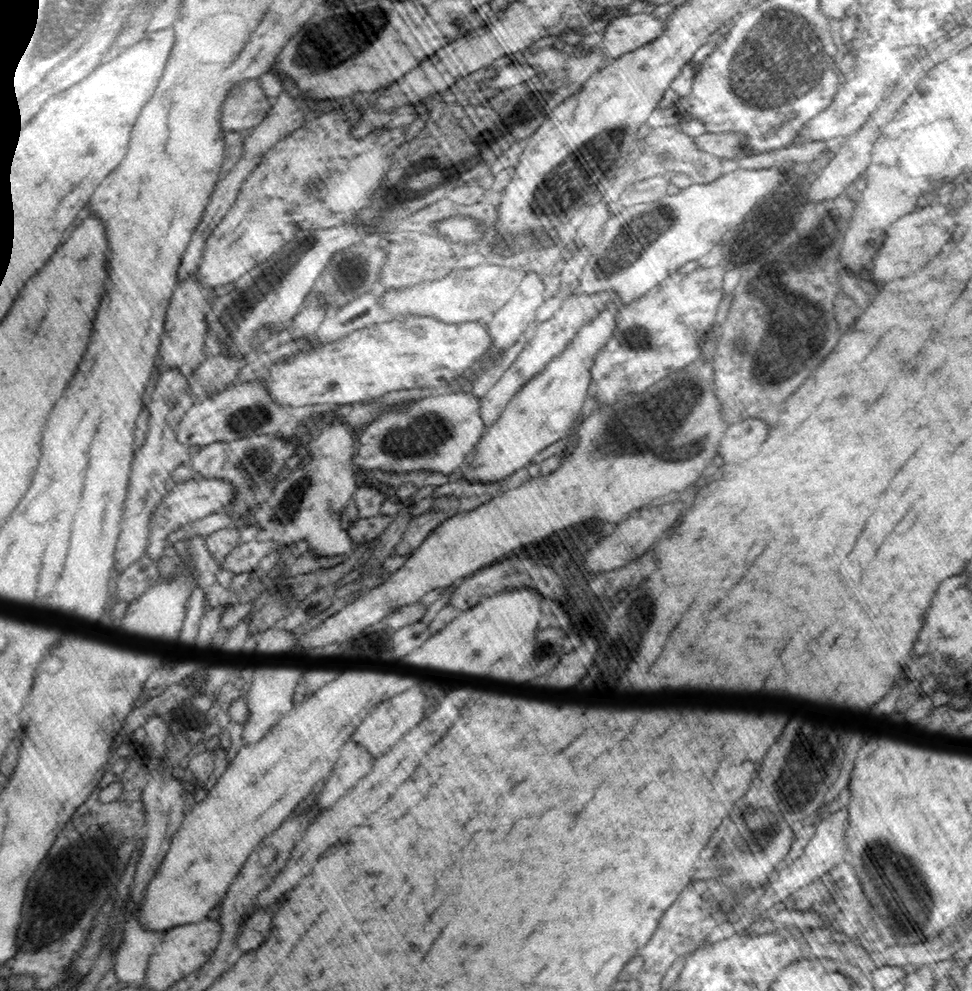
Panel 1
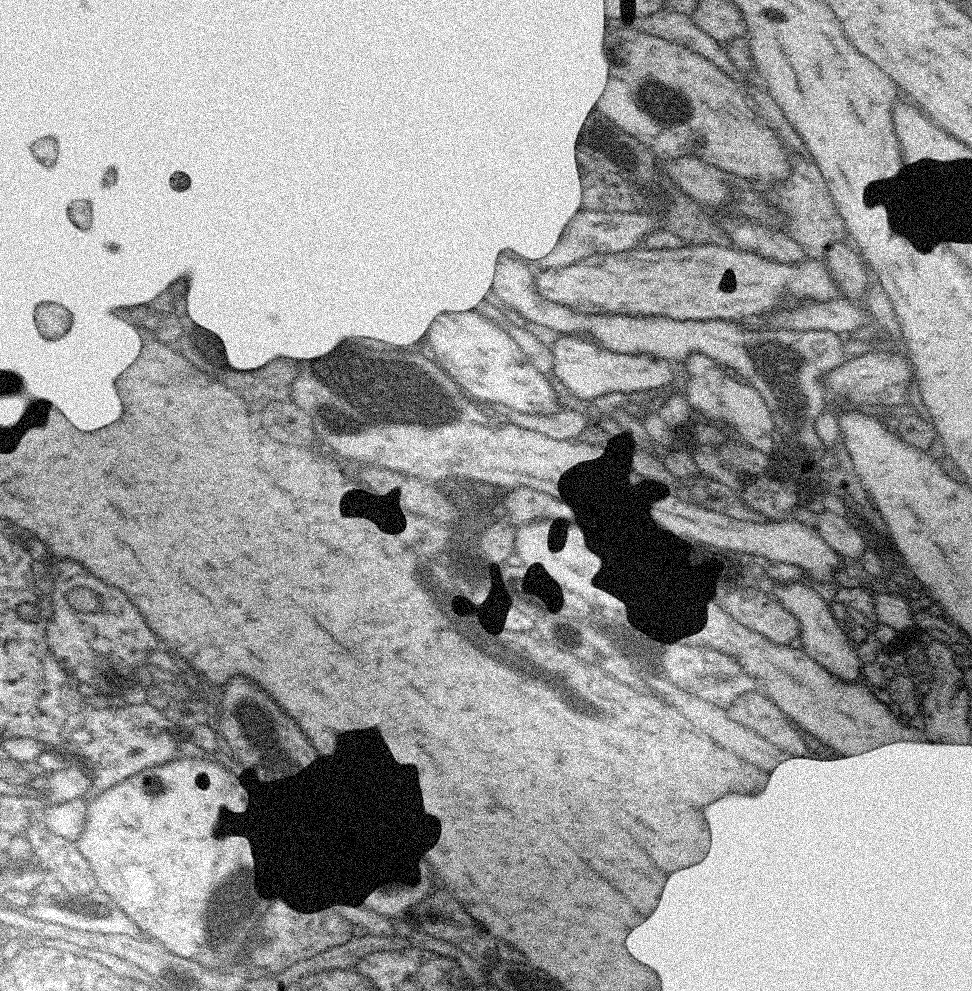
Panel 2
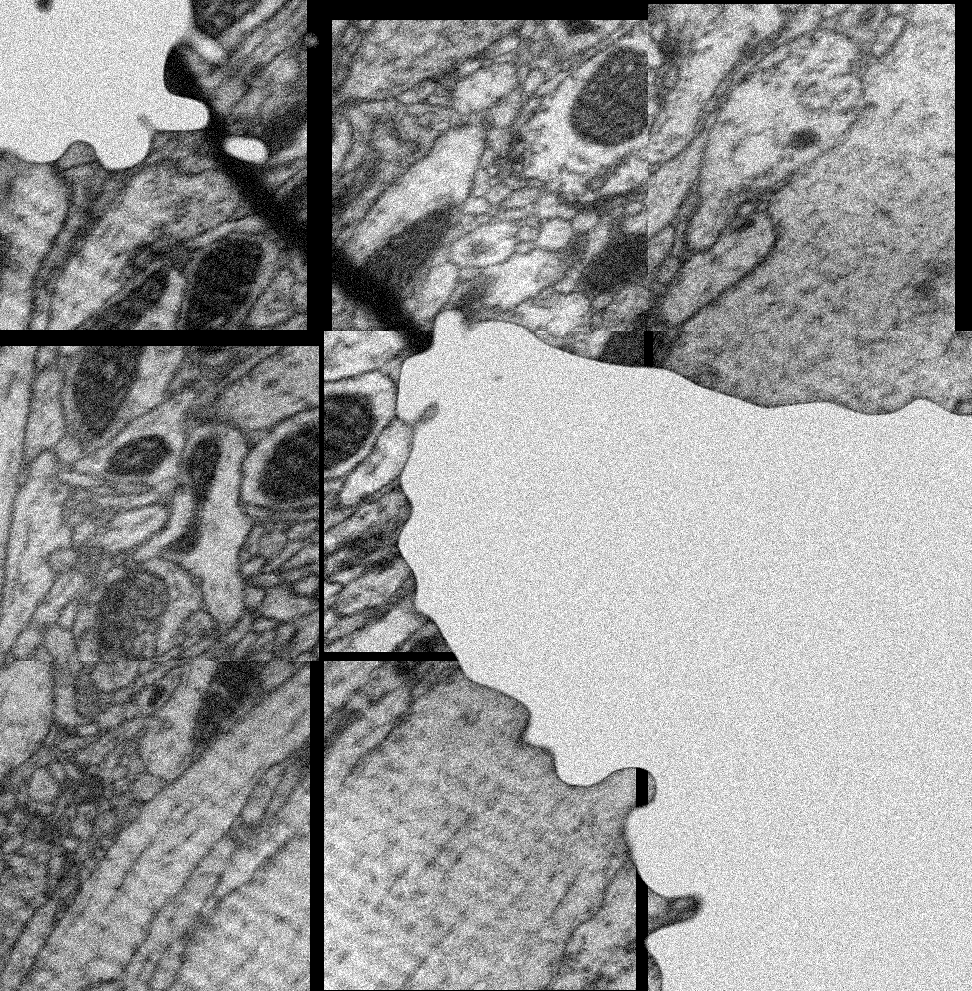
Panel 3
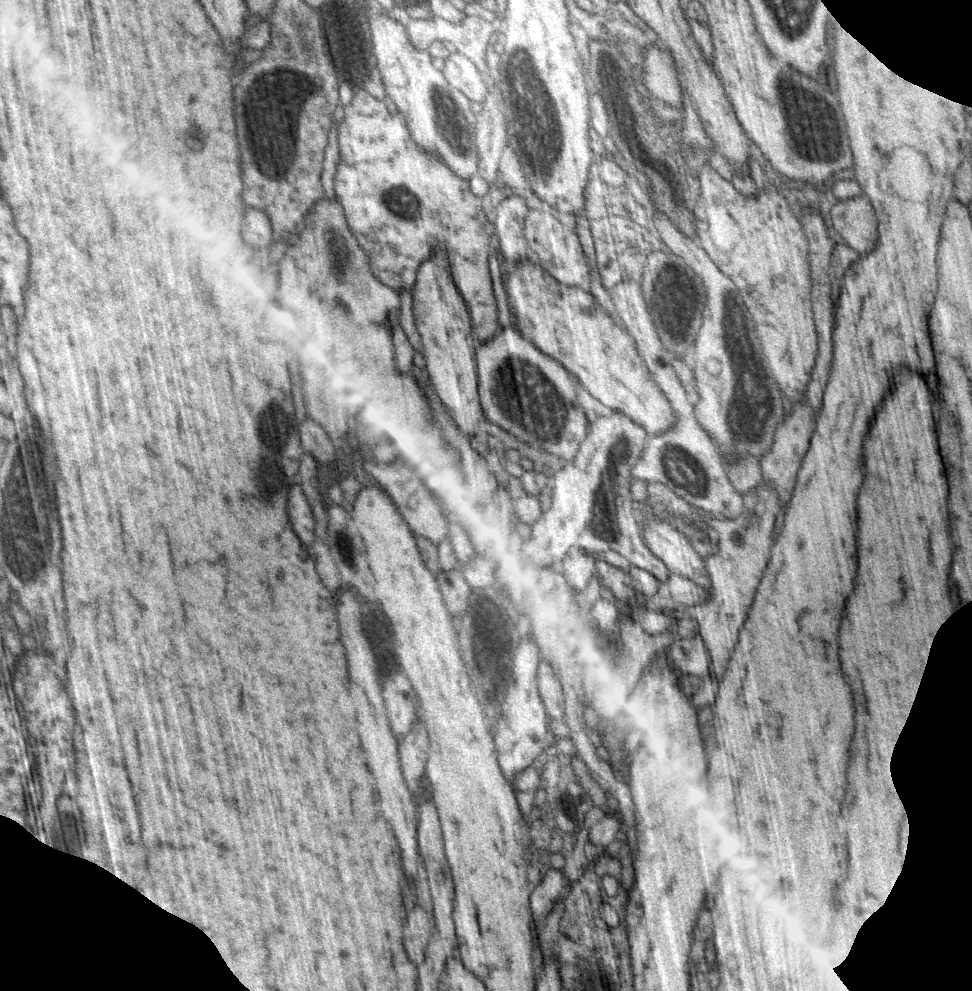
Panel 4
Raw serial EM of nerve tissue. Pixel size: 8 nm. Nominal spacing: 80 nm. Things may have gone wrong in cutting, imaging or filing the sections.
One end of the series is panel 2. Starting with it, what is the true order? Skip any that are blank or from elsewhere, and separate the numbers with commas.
2, 1, 4, 3

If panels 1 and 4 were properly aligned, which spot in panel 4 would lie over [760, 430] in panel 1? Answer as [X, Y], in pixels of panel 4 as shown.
[252, 217]

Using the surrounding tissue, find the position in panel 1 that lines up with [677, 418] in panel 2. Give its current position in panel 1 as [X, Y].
[353, 506]

